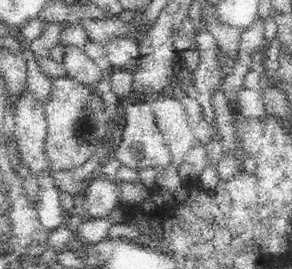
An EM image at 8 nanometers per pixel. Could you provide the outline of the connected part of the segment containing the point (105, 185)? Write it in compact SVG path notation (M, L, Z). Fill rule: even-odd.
M100 174L89 186L85 186L83 193L86 195L86 201L79 209L82 220L92 221L107 217L121 205L118 190L115 181L107 179L104 174Z

